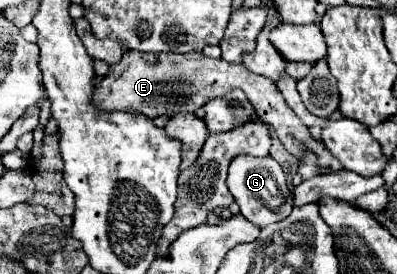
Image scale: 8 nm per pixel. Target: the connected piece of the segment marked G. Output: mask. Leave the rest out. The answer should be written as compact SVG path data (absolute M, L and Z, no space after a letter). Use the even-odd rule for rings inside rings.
M239 155L235 161L229 165L229 177L227 177L227 187L237 201L241 215L257 225L259 229L283 221L285 217L291 215L293 209L293 195L287 185L285 173L281 165L273 157L251 157L251 155Z

